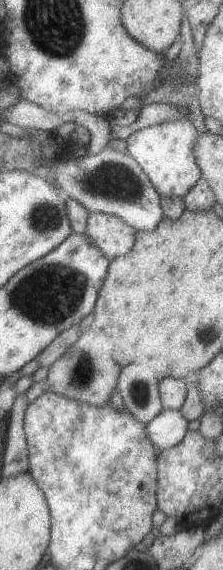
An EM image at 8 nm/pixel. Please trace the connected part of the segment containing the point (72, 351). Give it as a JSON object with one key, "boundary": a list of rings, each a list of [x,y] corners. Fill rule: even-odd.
{"boundary":[[[82,331],[78,341],[71,345],[48,371],[48,391],[71,397],[88,405],[106,405],[110,402],[112,391],[117,387],[121,367],[112,359],[108,348],[109,340],[99,331]]]}

